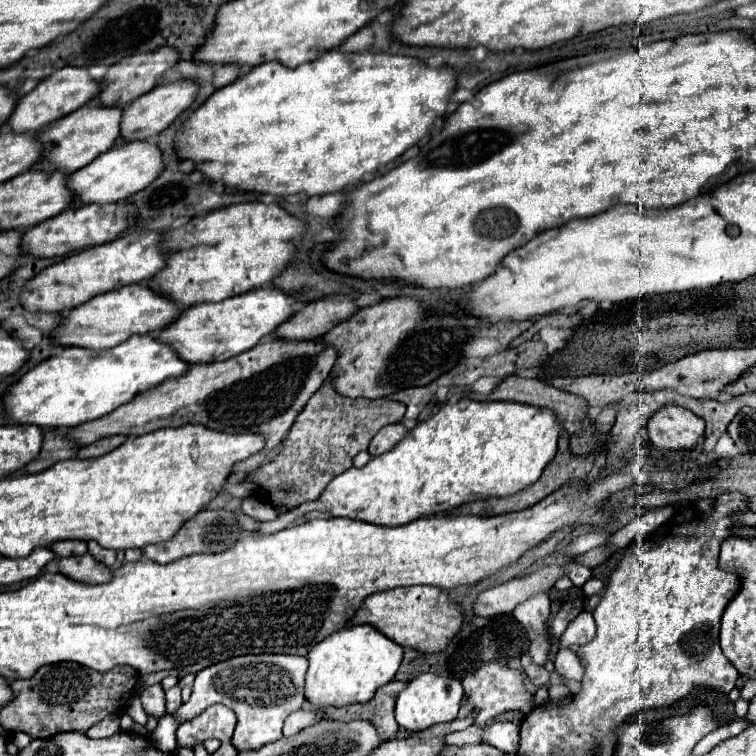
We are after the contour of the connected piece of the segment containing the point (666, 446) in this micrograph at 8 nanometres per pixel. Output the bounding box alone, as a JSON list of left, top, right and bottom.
[648,405,706,453]

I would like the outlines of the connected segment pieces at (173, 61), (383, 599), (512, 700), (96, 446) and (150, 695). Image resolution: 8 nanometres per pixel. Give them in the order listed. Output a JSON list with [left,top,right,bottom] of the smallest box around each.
[[98,47,180,107],[346,585,462,653],[462,661,534,729],[76,435,124,459],[140,685,164,719]]

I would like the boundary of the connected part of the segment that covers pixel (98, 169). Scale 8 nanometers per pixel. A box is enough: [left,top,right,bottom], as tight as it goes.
[72,139,164,203]

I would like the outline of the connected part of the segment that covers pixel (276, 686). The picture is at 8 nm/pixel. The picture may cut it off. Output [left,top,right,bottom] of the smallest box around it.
[174,655,308,751]

